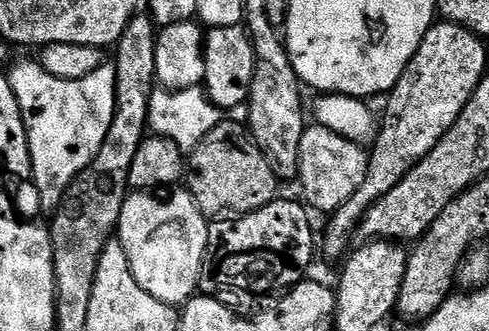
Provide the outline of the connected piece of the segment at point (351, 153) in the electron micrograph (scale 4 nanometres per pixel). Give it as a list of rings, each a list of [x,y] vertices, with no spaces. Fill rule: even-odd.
[[[310,124],[303,129],[300,148],[298,149],[297,185],[302,185],[301,197],[307,207],[315,206],[318,210],[333,212],[339,210],[348,199],[364,184],[368,154],[363,147],[338,136],[317,124]]]

